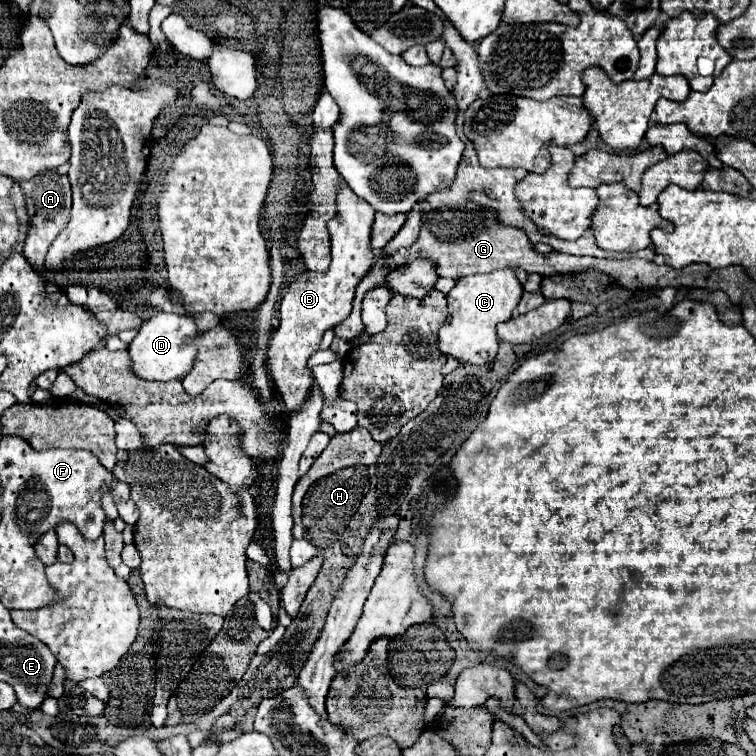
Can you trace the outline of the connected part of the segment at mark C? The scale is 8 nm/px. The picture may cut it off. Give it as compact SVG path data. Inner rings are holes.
M513 268L493 270L489 274L461 276L447 294L449 316L443 328L439 330L439 350L461 362L471 362L479 366L491 362L497 354L497 344L499 344L495 326L499 322L507 322L513 316L521 300L521 294L523 286Z

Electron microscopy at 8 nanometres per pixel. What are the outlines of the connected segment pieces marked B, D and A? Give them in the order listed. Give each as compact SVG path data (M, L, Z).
M343 182L337 196L337 216L329 220L327 226L331 234L333 268L329 268L325 274L309 270L303 272L295 282L289 284L279 302L279 326L273 330L269 340L267 368L287 412L297 410L311 390L311 370L307 370L307 358L317 352L323 334L351 314L355 288L375 262L371 248L373 214L375 210L367 202L359 200Z
M157 312L139 328L135 340L129 344L129 356L135 372L145 380L181 380L195 366L199 354L199 340L203 334L197 330L197 318L191 314Z
M43 172L43 176L35 176L27 182L21 184L25 196L27 196L27 210L31 214L31 230L25 240L23 256L31 264L31 268L37 272L37 276L43 280L43 258L47 254L47 248L55 240L55 236L67 226L69 222L69 212L71 212L71 186L67 176L59 176L57 172Z

